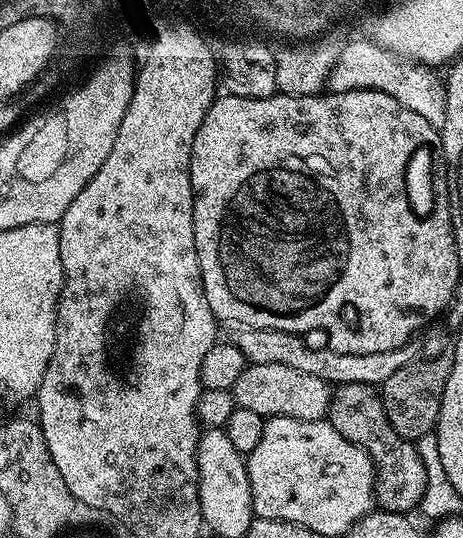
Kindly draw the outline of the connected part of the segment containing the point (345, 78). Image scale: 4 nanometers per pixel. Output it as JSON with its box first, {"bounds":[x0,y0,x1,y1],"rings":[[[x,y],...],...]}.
{"bounds":[328,41,445,127],"rings":[[[353,41],[342,48],[335,67],[329,73],[328,88],[335,93],[346,93],[352,89],[378,89],[399,99],[399,103],[415,111],[415,115],[423,115],[427,123],[435,127],[444,125],[445,81],[437,78],[430,66],[399,57],[376,43],[366,41]]]}

